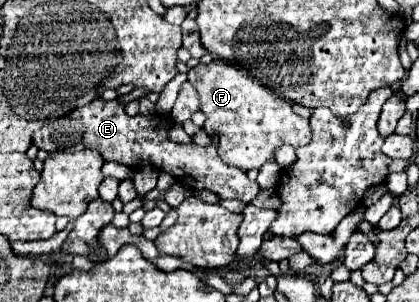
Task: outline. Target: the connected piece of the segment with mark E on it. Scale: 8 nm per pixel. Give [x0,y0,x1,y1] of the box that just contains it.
[33,98,261,204]

